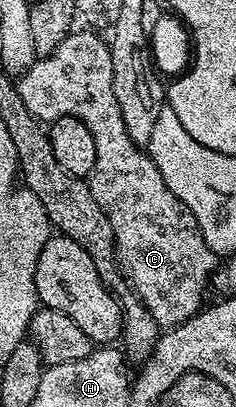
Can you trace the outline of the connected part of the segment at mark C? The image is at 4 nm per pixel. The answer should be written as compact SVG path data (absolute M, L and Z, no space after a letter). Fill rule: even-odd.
M71 31L64 42L52 50L52 54L38 58L26 72L19 75L16 87L24 106L28 106L30 113L39 120L57 120L60 115L58 104L66 104L65 115L80 118L84 126L92 130L92 142L96 142L96 166L88 177L88 183L96 202L100 202L104 214L112 222L114 251L119 265L148 314L156 318L159 329L169 330L177 324L188 322L197 312L202 311L202 295L216 271L216 254L204 242L194 215L164 182L150 155L134 144L132 138L128 138L124 114L120 114L120 106L112 90L112 54L109 43L103 37L101 40L97 31L78 31Z

